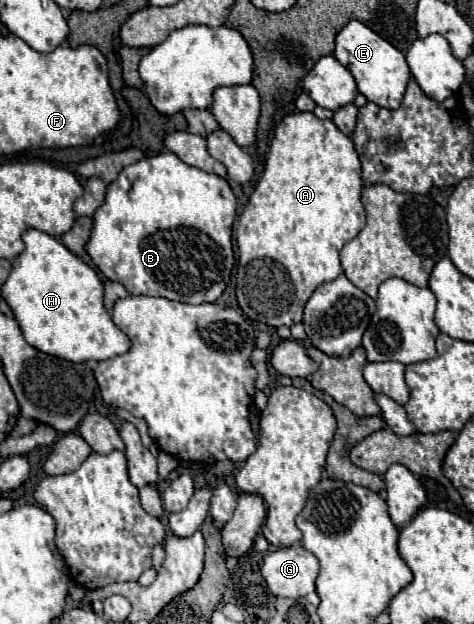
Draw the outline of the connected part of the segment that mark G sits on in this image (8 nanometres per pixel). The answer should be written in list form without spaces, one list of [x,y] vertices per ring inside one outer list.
[[[300,543],[284,549],[276,549],[264,557],[264,565],[260,567],[262,577],[268,583],[268,591],[276,597],[304,597],[314,591],[314,581],[318,577],[320,565],[318,559],[306,551]]]

